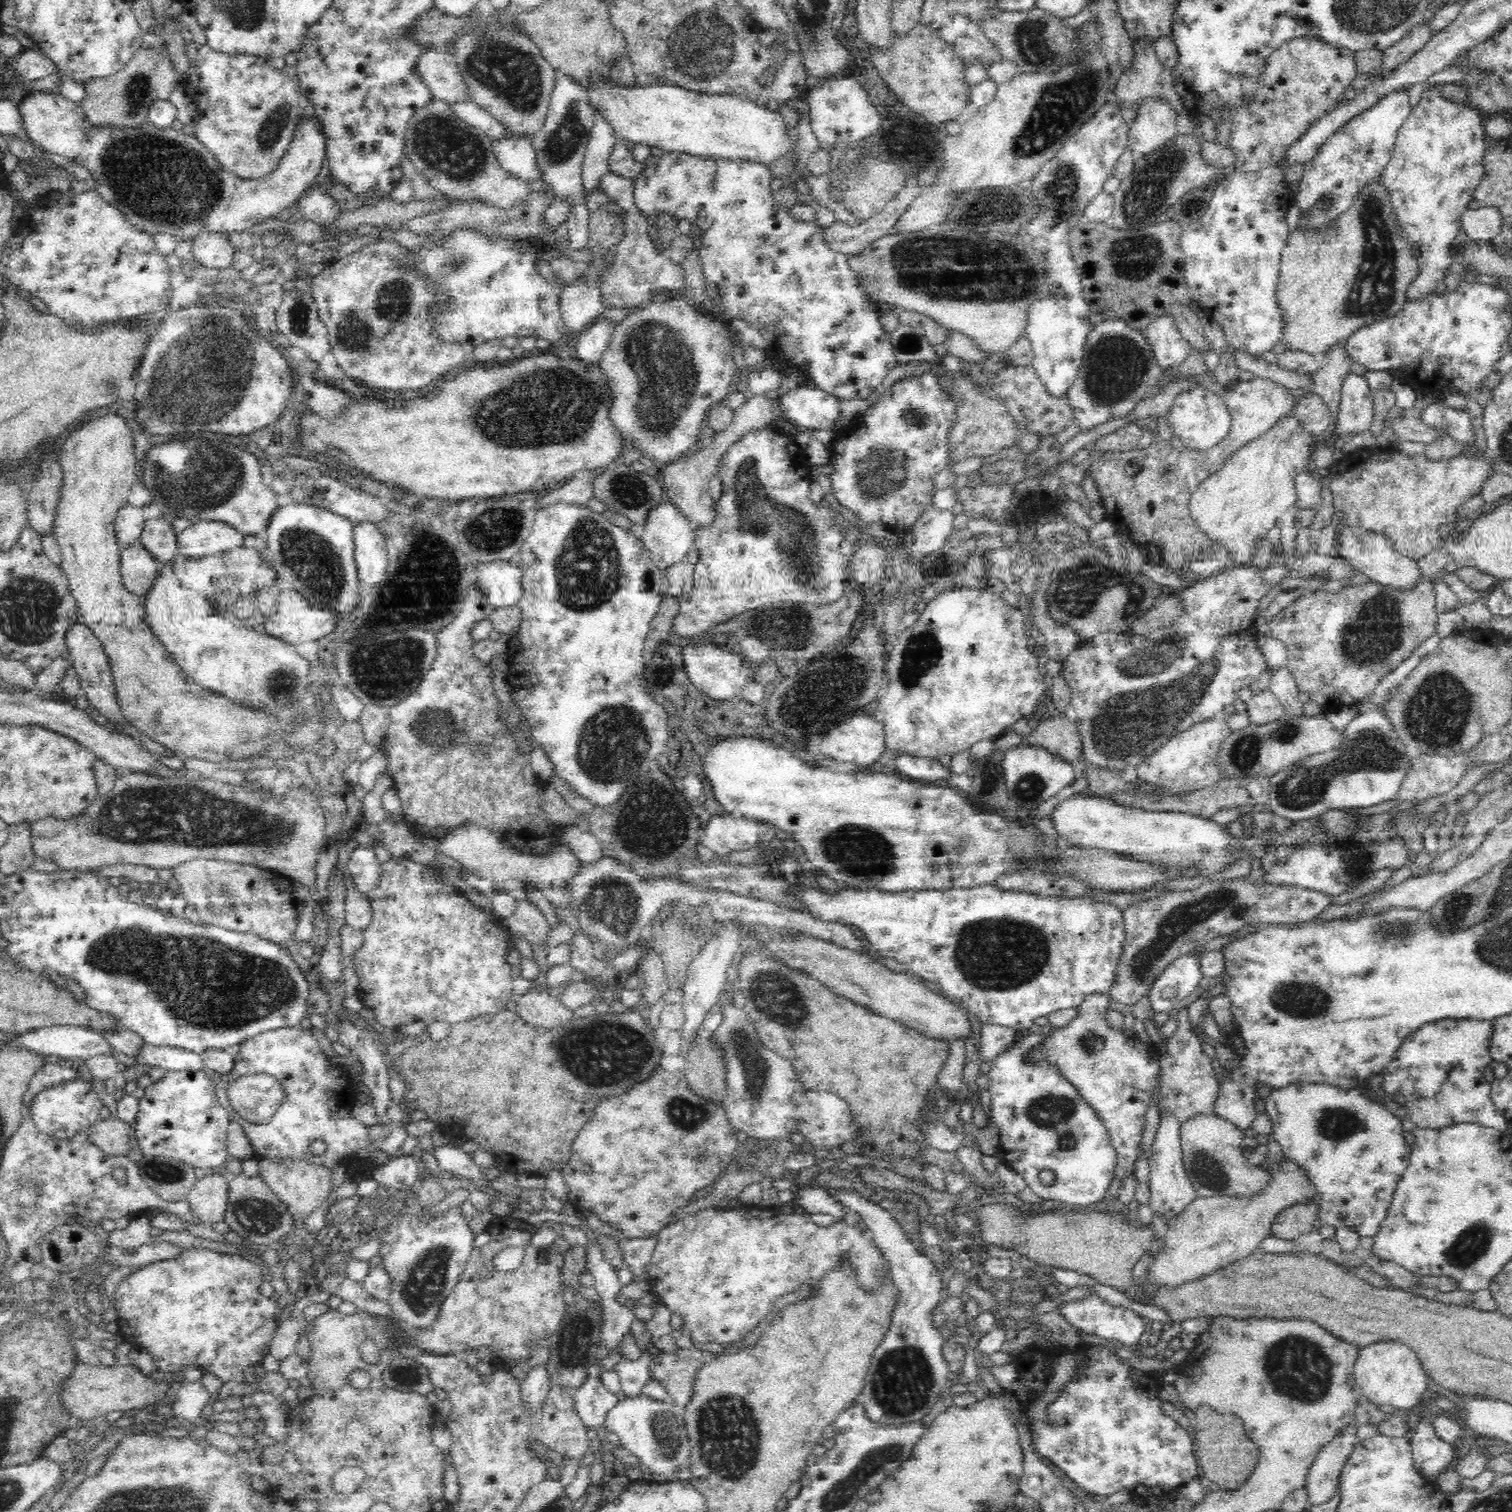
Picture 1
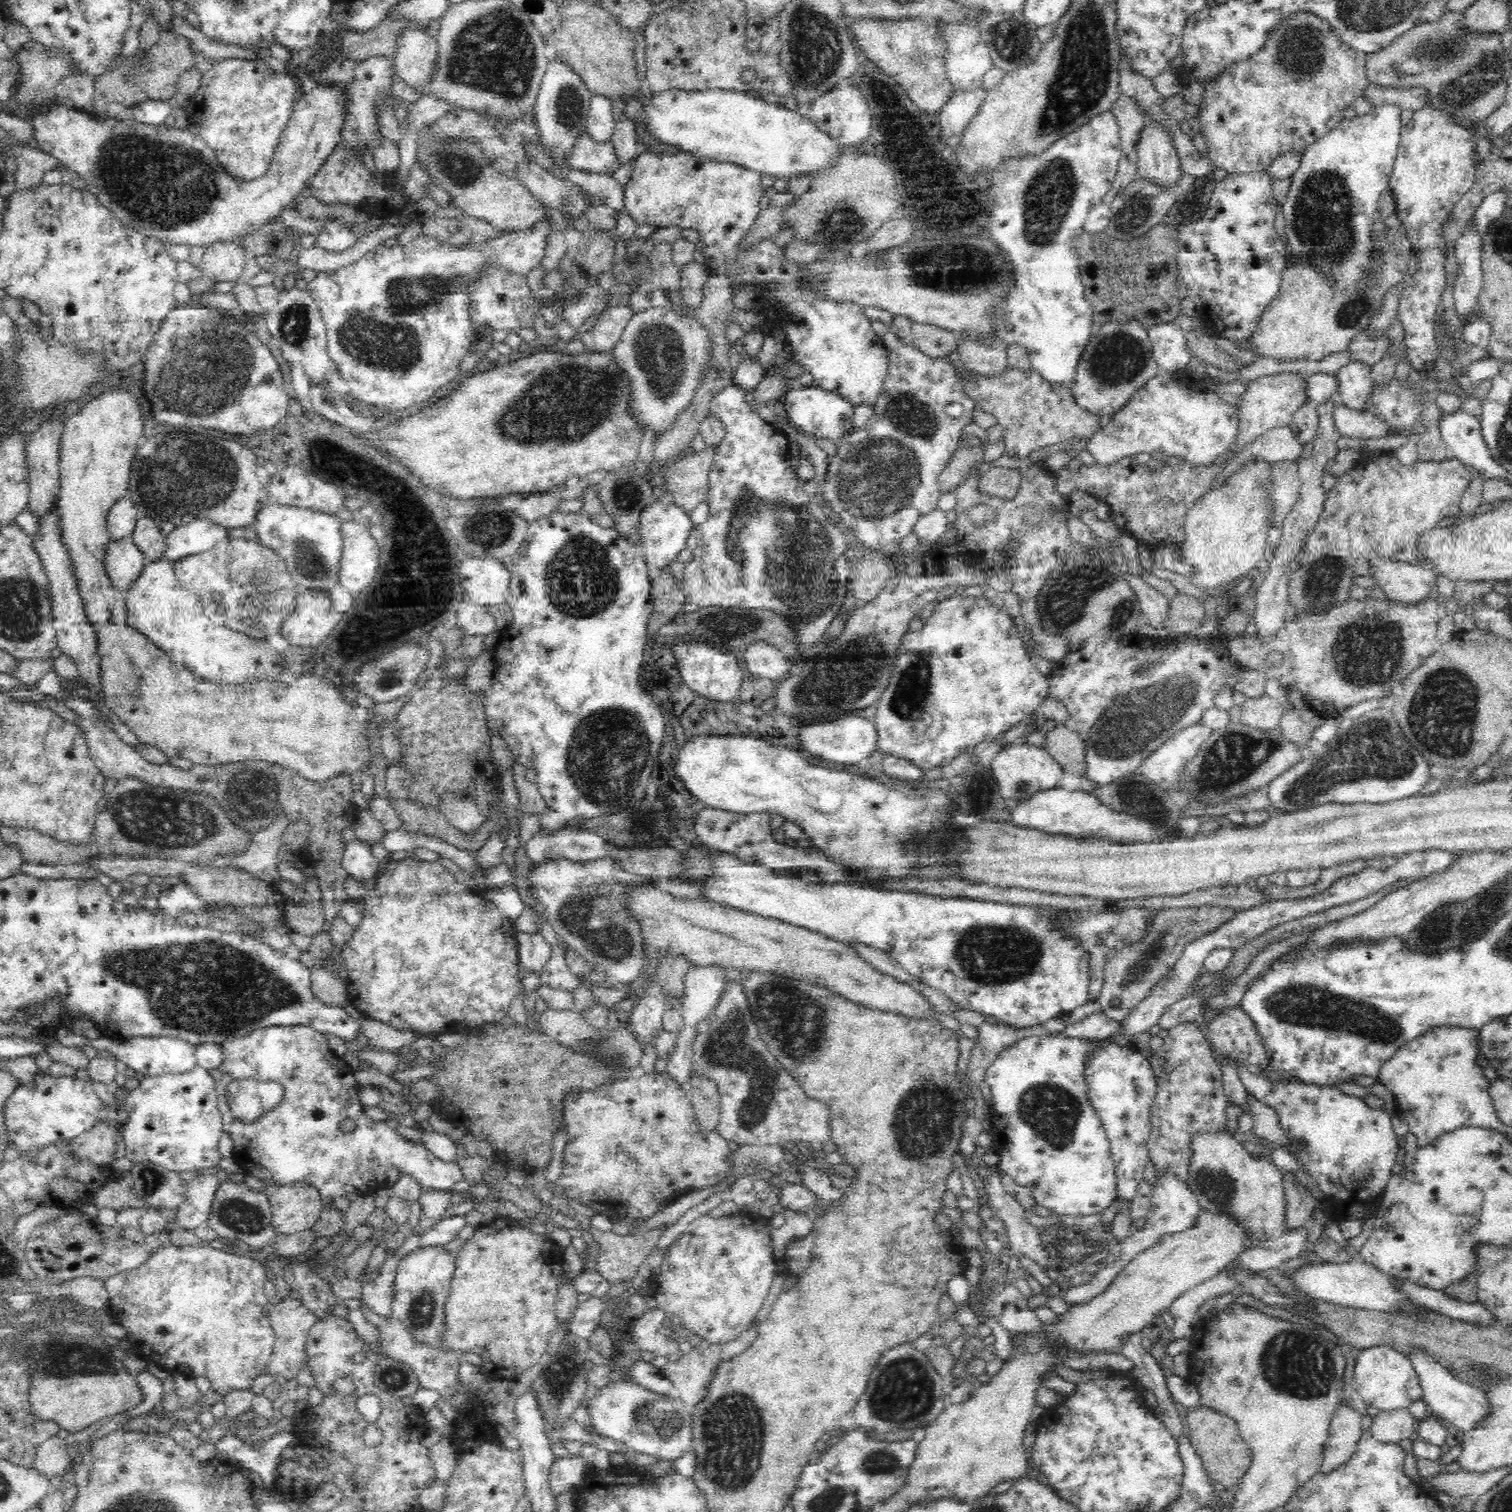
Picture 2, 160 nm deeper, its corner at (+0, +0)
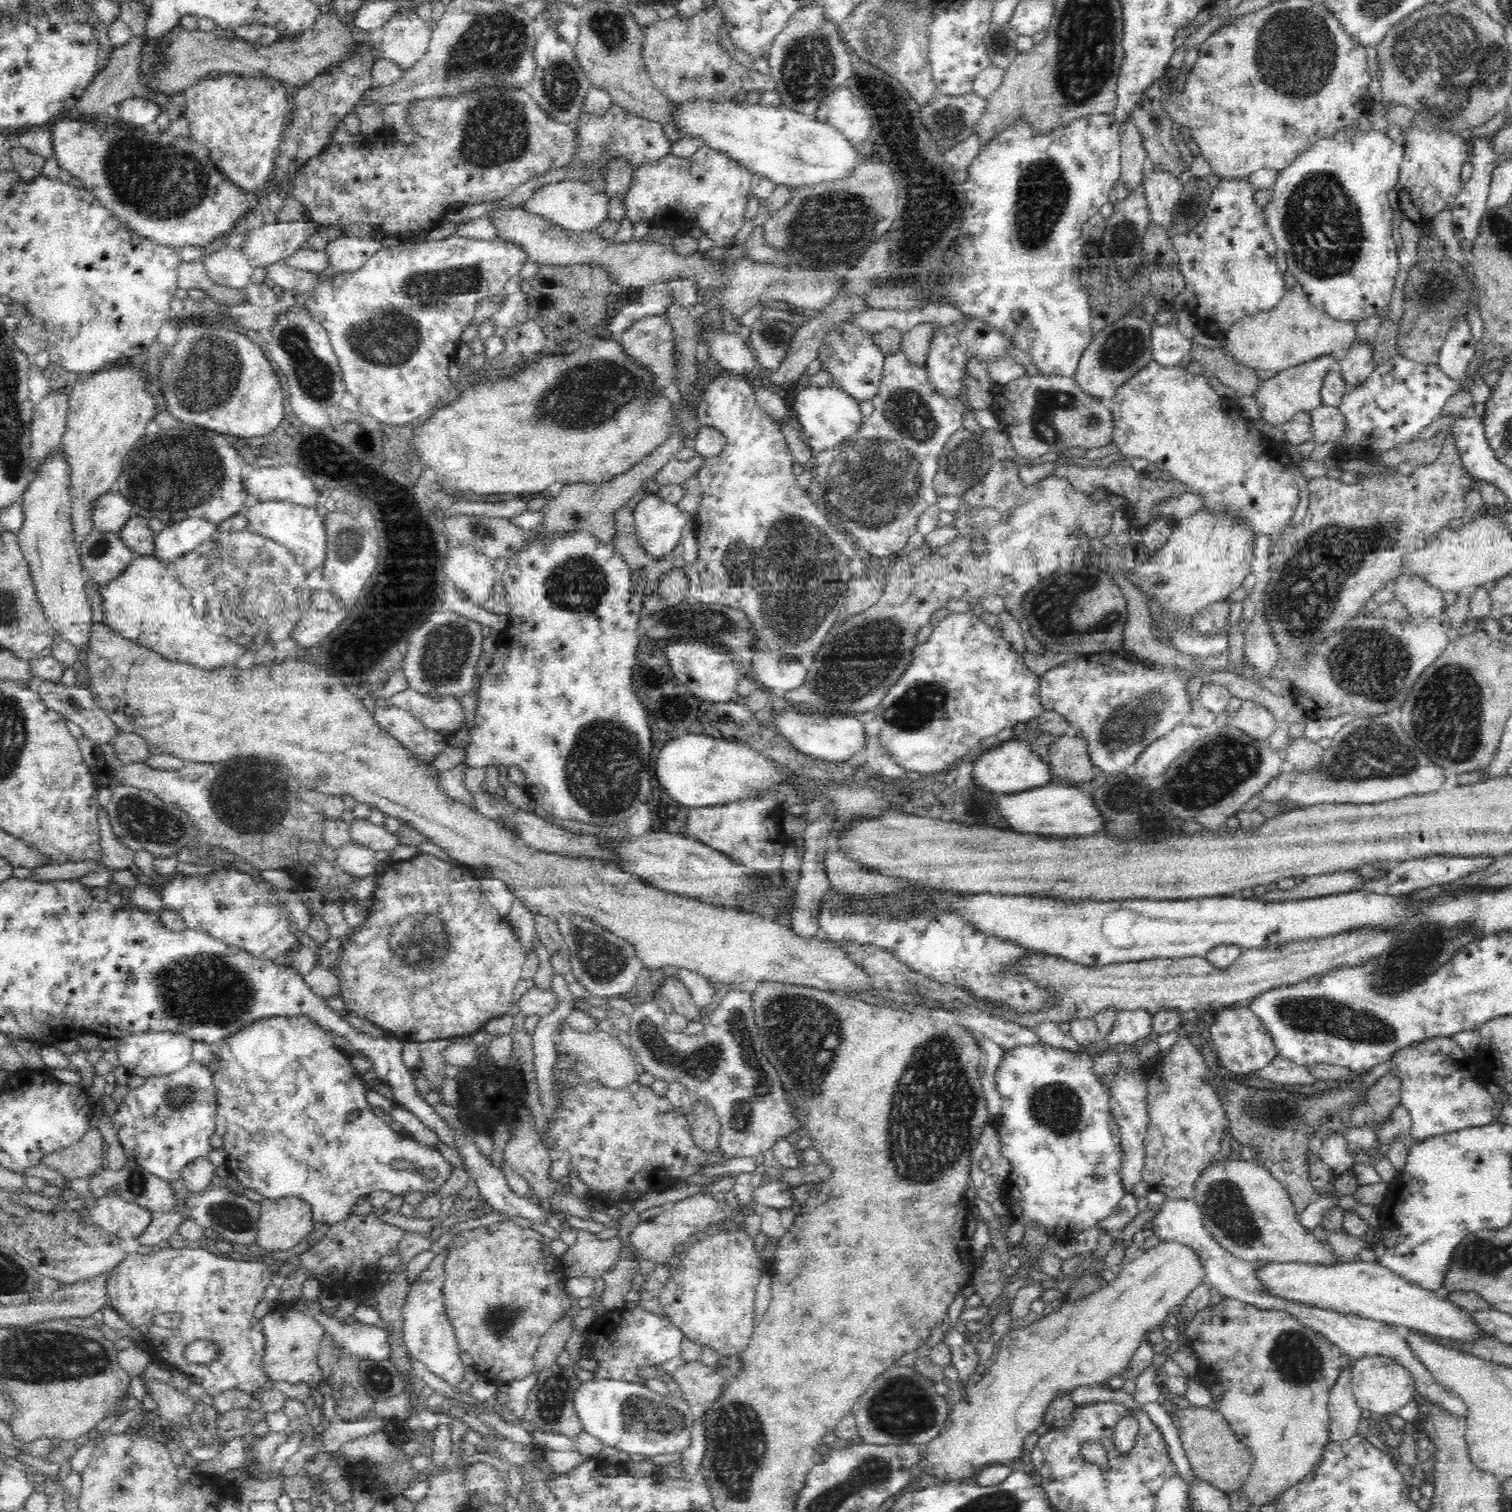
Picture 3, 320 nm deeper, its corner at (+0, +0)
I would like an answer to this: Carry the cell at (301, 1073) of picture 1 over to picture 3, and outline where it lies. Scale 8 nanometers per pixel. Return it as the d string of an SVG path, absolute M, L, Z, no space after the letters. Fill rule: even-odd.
M272 1016L272 1019L258 1020L252 1022L250 1026L242 1028L242 1030L228 1036L225 1040L220 1040L216 1044L216 1058L219 1060L219 1069L213 1073L214 1084L216 1087L216 1096L218 1099L218 1114L216 1114L216 1132L215 1134L222 1137L223 1148L228 1152L226 1156L226 1168L230 1175L235 1176L246 1189L256 1190L264 1197L270 1199L279 1199L285 1196L298 1196L308 1201L312 1205L312 1214L314 1222L326 1222L334 1224L344 1220L348 1215L352 1214L352 1206L360 1202L359 1198L374 1192L375 1190L386 1190L395 1195L412 1190L420 1191L427 1195L433 1194L440 1186L444 1186L444 1182L452 1176L454 1166L429 1146L422 1146L420 1142L414 1140L413 1137L406 1132L396 1132L390 1128L388 1123L382 1121L382 1118L374 1114L372 1107L367 1103L366 1087L363 1085L363 1079L356 1074L352 1067L351 1060L348 1060L342 1052L332 1043L334 1036L325 1032L323 1028L319 1028L317 1024L311 1022L307 1016ZM318 1050L318 1052L314 1052ZM356 1114L356 1119L348 1122L348 1116ZM394 1160L406 1160L410 1162L410 1166L404 1170L397 1170L392 1167ZM435 1169L437 1176L434 1179L426 1178L421 1174L420 1170Z

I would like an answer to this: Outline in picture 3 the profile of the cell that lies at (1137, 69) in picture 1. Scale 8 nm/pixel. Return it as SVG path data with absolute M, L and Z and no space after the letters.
M1132 116L1126 117L1119 126L1121 144L1121 176L1128 183L1128 192L1143 182L1144 160L1148 153L1144 148L1144 137Z

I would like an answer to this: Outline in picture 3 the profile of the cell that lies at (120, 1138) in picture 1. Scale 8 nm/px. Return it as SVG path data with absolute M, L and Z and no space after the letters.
M95 1126L78 1142L45 1156L42 1164L72 1181L93 1175L106 1165L104 1143L99 1126Z

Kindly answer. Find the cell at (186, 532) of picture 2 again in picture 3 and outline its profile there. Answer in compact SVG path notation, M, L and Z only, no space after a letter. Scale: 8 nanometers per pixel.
M200 517L186 518L172 525L166 524L166 528L156 536L153 556L170 563L211 540L217 530L217 525Z

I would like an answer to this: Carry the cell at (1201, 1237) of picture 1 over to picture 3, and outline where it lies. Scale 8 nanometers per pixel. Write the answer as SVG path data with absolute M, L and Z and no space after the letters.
M1162 1241L1154 1248L1142 1249L1142 1253L1136 1260L1123 1265L1116 1279L1098 1292L1065 1303L1058 1312L1040 1316L1032 1324L1010 1330L1001 1337L993 1364L982 1373L980 1382L961 1388L964 1398L949 1409L940 1432L923 1446L919 1462L922 1476L962 1484L975 1482L980 1470L994 1464L1016 1469L1016 1460L1026 1453L1024 1438L1044 1424L1045 1408L1060 1392L1072 1392L1088 1385L1106 1385L1112 1376L1122 1375L1146 1334L1163 1325L1168 1313L1177 1310L1178 1304L1207 1279L1201 1254L1188 1244Z

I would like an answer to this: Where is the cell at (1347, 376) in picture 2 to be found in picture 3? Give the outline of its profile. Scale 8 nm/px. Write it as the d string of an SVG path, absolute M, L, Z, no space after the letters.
M1354 344L1348 354L1340 357L1338 362L1342 378L1347 388L1356 388L1366 381L1371 372L1376 368L1373 360L1372 346L1364 347L1364 344Z

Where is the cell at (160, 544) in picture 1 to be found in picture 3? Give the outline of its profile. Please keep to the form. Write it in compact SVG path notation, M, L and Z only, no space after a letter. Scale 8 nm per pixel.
M131 515L130 520L126 522L126 526L120 530L120 536L136 555L153 555L157 535L148 526L146 517Z

